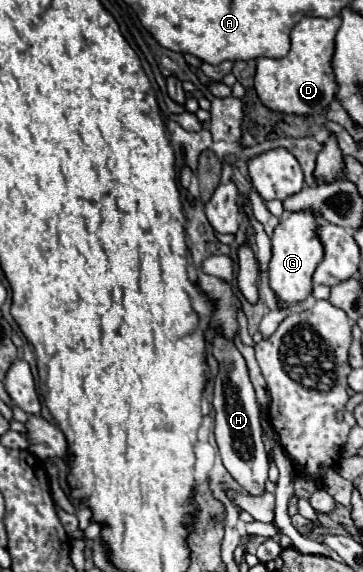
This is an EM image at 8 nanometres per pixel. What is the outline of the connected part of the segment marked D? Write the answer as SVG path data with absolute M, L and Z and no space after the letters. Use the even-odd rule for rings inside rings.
M304 16L290 32L292 48L284 58L258 58L254 88L260 100L270 108L286 114L318 114L324 112L336 94L334 72L330 60L334 56L334 36L340 28L340 16L316 18Z

